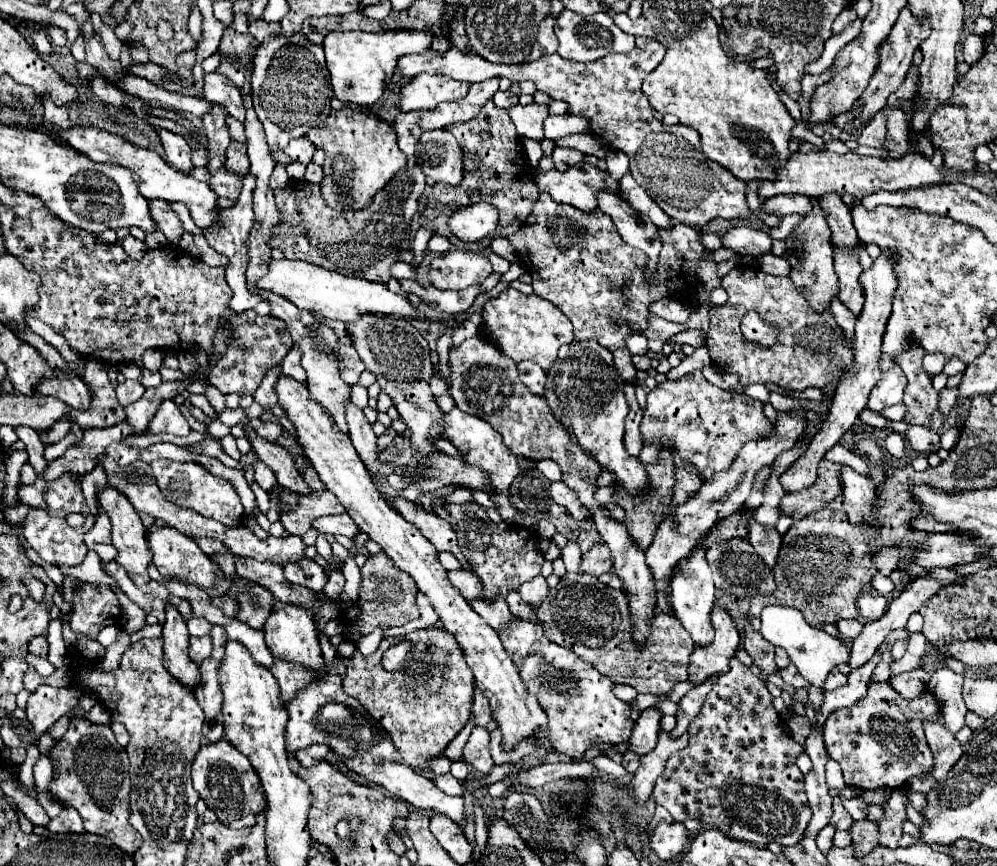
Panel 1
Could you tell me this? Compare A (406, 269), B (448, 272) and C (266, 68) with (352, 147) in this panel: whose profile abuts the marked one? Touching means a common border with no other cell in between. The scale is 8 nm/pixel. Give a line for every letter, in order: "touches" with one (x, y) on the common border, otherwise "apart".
A: apart
B: apart
C: touches (319, 123)

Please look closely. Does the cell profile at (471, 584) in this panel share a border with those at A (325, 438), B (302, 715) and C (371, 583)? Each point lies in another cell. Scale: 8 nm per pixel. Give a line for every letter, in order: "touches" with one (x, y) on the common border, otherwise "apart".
A: touches (456, 588)
B: apart
C: apart

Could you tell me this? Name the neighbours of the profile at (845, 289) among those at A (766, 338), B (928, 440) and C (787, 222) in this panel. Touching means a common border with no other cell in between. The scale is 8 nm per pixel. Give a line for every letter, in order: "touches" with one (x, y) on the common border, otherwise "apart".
A: apart
B: apart
C: apart

